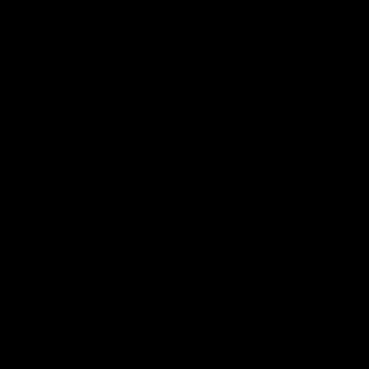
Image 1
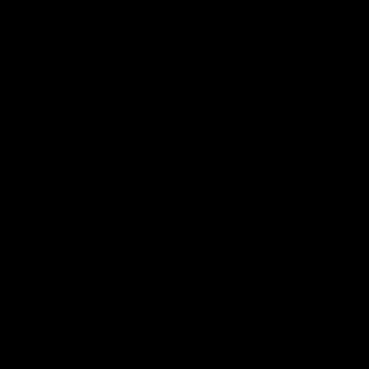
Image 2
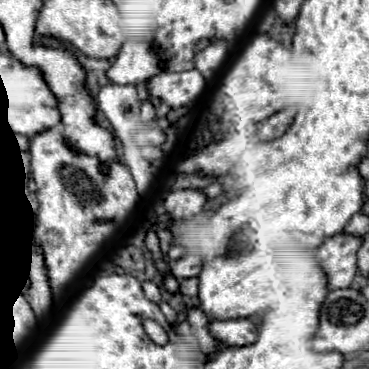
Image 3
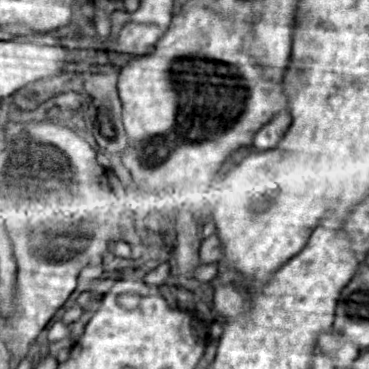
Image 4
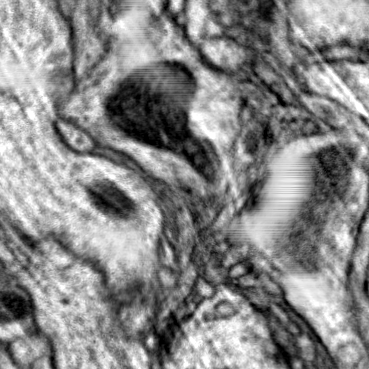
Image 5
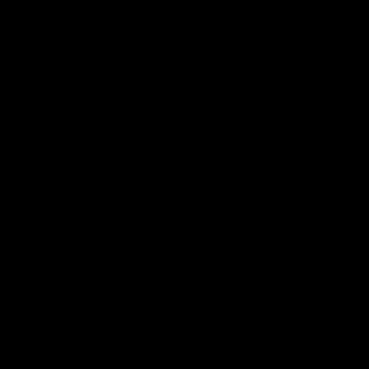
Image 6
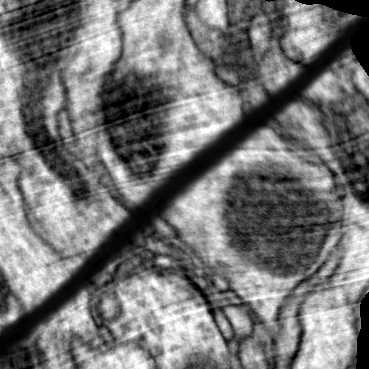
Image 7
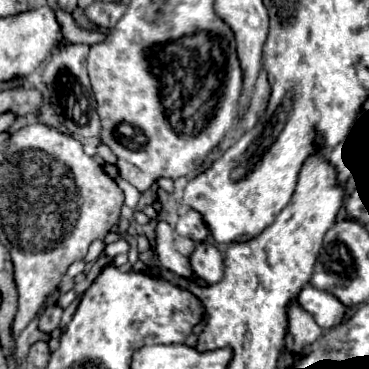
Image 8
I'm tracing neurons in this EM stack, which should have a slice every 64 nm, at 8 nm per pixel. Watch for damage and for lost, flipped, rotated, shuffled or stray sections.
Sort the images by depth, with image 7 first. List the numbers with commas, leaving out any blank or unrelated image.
7, 8, 4, 5, 3

